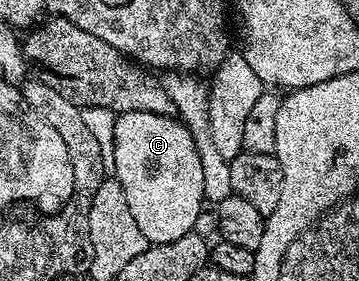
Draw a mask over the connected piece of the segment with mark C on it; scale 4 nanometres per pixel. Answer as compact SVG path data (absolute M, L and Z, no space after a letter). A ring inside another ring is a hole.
M120 112L115 117L113 176L125 194L125 202L129 206L129 214L133 214L133 222L137 222L137 230L147 239L148 244L173 242L176 238L185 238L185 234L196 231L195 223L205 207L205 183L201 156L194 144L195 136L196 133L187 129L175 116Z

